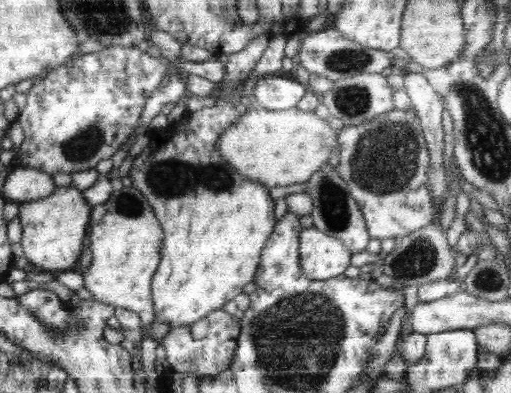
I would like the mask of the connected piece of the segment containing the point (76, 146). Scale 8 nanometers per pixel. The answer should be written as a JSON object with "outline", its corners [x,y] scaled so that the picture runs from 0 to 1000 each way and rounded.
{"outline":[[[211,117],[207,125],[184,135],[157,135],[135,148],[129,163],[94,183],[88,198],[82,198],[74,211],[67,214],[53,237],[53,260],[49,275],[37,288],[31,303],[39,313],[47,333],[47,356],[35,384],[39,394],[41,425],[57,425],[59,430],[82,433],[86,440],[153,440],[153,435],[168,435],[188,425],[200,405],[211,405],[231,384],[231,377],[250,356],[260,328],[270,318],[278,280],[282,277],[284,257],[294,247],[294,239],[313,221],[315,206],[323,198],[329,181],[337,176],[337,158],[317,140],[299,145],[290,130],[276,130],[270,117],[239,120]]]}

